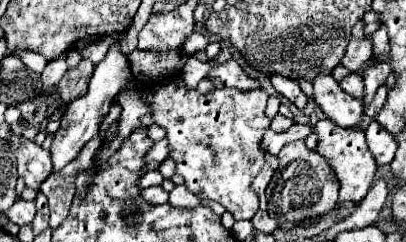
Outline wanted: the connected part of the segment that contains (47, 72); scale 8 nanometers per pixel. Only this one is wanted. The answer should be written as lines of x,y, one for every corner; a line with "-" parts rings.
66,54
60,56
58,60
52,60
46,64
44,72
40,74
42,82
44,82
44,88
50,88
50,86
56,86
56,82
60,82
60,78
66,74
68,66
66,66

